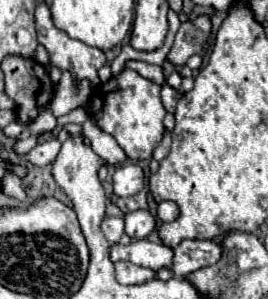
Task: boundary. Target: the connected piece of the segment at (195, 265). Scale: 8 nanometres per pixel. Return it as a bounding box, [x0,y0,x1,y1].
[173,241,223,277]

